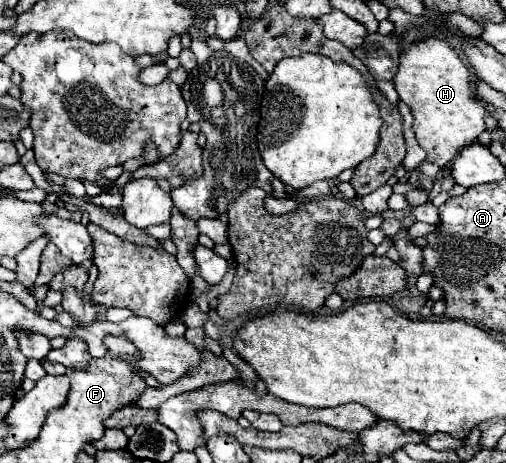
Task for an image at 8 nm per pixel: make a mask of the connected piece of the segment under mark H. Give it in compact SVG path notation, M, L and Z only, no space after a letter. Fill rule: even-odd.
M428 37L428 39L406 45L404 53L400 53L400 69L394 75L394 83L396 83L396 91L400 95L400 101L404 101L412 111L412 117L414 117L412 129L414 129L418 145L426 151L426 161L436 163L438 167L444 167L456 155L456 151L460 147L472 143L484 131L486 109L482 107L482 101L476 95L470 67L462 61L462 57L446 41Z

